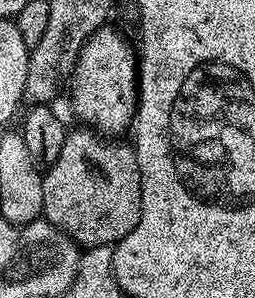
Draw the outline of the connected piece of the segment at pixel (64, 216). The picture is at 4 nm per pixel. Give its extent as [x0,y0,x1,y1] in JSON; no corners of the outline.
[42,130,142,249]

